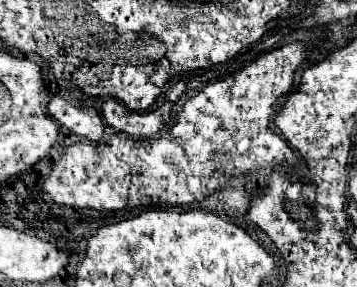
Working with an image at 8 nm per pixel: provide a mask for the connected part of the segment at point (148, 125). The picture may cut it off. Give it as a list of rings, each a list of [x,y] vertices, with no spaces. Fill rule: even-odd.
[[[109,98],[103,104],[103,118],[115,130],[127,132],[135,138],[149,138],[149,136],[155,136],[163,128],[165,120],[169,118],[169,108],[171,108],[171,100],[167,98],[161,104],[157,104],[153,110],[131,112],[115,98]]]

